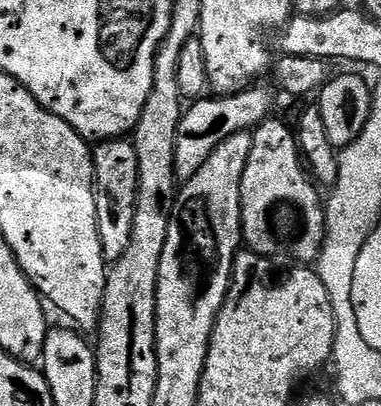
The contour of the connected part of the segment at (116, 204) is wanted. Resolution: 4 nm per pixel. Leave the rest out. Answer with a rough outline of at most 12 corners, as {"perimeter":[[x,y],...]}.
{"perimeter":[[127,137],[92,150],[105,263],[134,228],[138,152]]}

